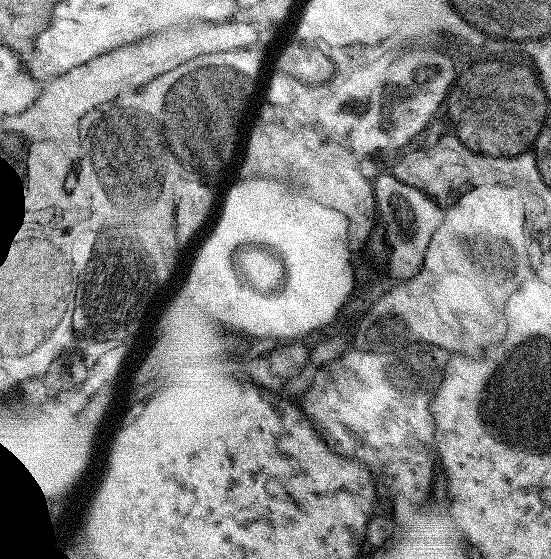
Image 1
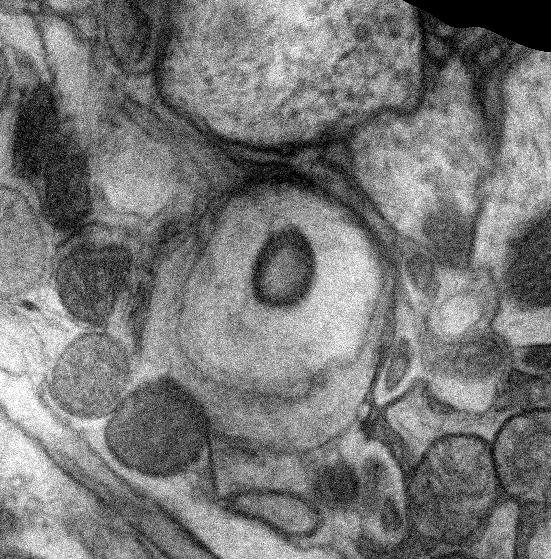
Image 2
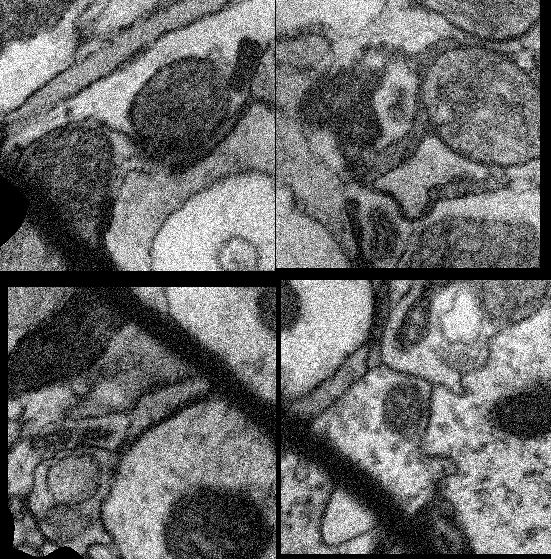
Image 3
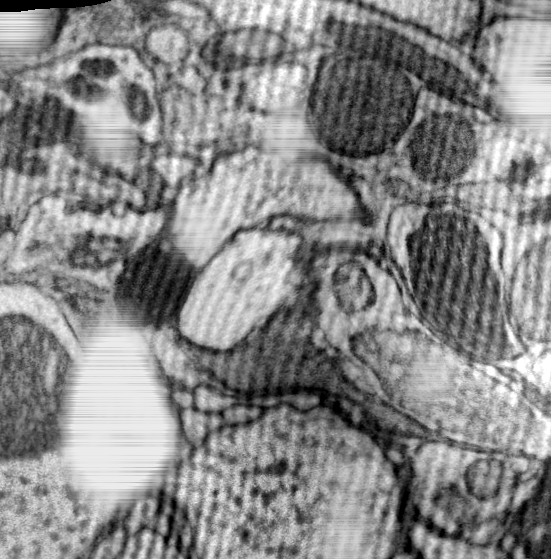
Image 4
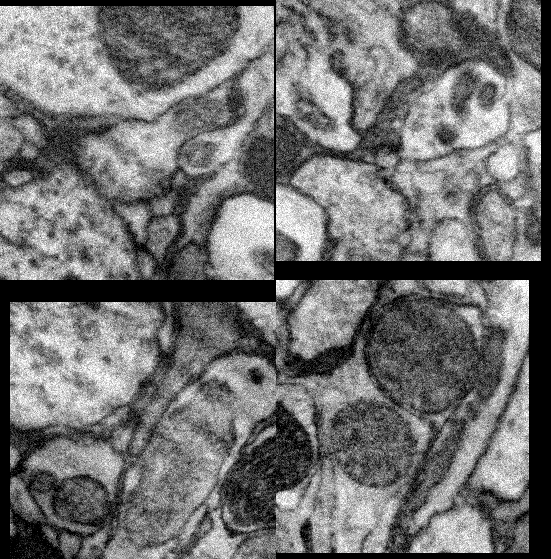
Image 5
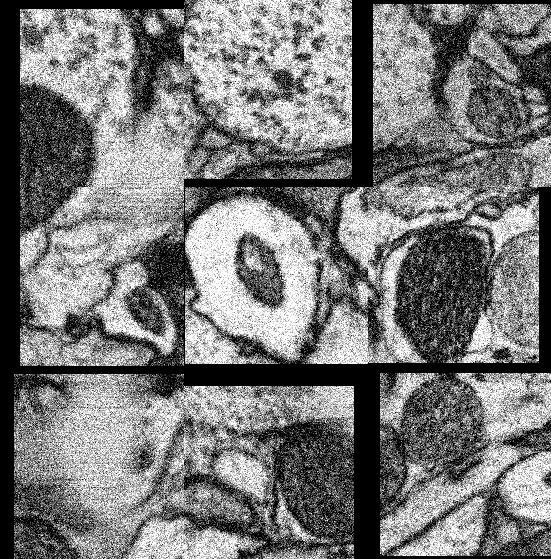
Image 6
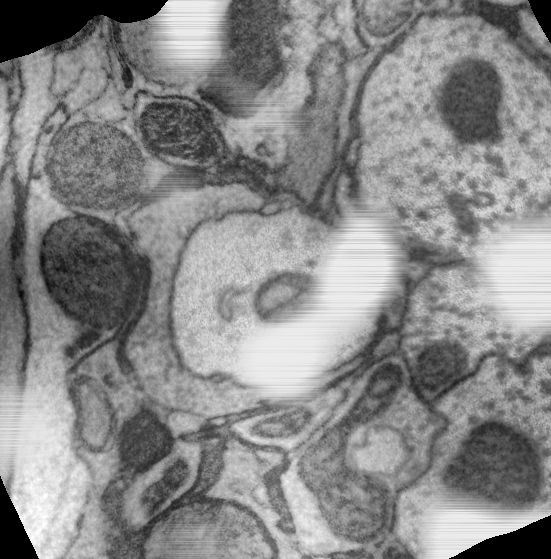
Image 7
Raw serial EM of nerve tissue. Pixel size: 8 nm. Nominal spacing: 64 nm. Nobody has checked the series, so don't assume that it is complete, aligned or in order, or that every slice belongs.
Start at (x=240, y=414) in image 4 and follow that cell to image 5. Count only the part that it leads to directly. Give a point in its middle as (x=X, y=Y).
(x=146, y=266)

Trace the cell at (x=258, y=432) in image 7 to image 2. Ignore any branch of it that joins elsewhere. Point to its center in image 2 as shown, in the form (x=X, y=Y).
(x=403, y=364)

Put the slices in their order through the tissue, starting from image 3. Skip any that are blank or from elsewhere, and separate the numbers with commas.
3, 7, 2, 1, 6, 5, 4

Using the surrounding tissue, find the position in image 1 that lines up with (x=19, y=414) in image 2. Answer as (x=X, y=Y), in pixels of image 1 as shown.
(x=57, y=94)

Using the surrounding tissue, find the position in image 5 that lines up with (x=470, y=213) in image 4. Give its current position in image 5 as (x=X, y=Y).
(x=308, y=472)

